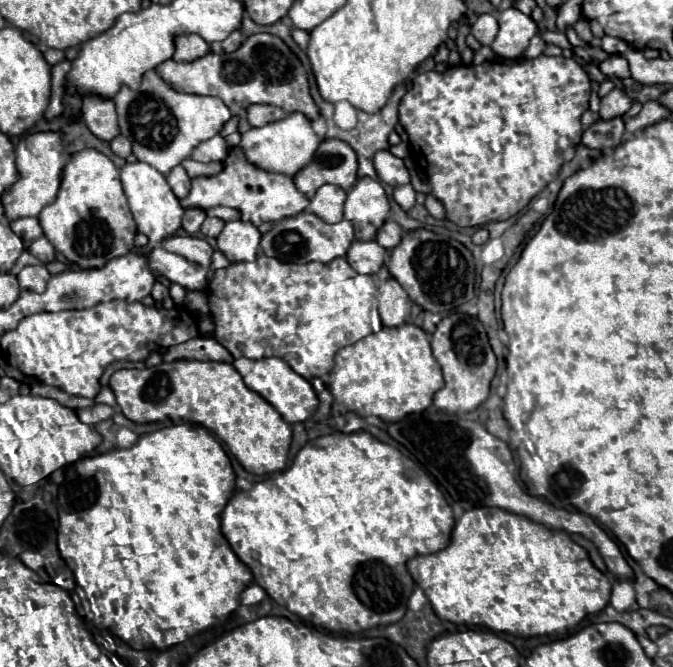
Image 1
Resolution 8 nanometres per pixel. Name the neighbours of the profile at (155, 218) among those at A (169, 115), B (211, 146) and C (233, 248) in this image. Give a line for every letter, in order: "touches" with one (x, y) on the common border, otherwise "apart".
A: touches (152, 166)
B: apart
C: apart

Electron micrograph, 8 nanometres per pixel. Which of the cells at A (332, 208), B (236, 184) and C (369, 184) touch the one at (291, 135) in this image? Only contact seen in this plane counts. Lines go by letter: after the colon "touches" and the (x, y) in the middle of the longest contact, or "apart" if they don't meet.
A: apart
B: touches (261, 167)
C: apart

